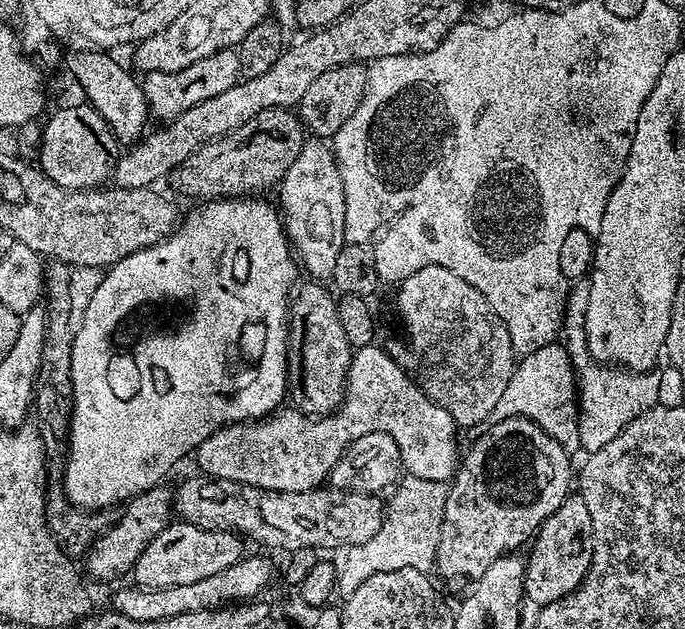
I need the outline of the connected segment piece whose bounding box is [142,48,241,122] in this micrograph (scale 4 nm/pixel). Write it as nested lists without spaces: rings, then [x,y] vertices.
[[[223,48],[190,66],[177,72],[149,72],[143,77],[142,87],[144,101],[148,103],[149,113],[156,116],[157,121],[173,120],[178,114],[190,110],[190,106],[198,106],[198,102],[206,102],[206,98],[214,98],[214,94],[222,94],[222,90],[230,90],[236,81],[241,79],[238,51]]]

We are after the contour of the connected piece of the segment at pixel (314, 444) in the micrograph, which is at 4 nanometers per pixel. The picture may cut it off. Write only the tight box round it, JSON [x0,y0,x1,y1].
[194,343,458,490]

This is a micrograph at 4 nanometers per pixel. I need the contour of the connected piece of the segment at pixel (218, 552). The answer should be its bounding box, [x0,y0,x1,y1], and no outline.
[131,522,242,588]

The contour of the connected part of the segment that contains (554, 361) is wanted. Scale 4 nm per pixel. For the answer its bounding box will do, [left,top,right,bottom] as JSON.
[494,342,580,454]

